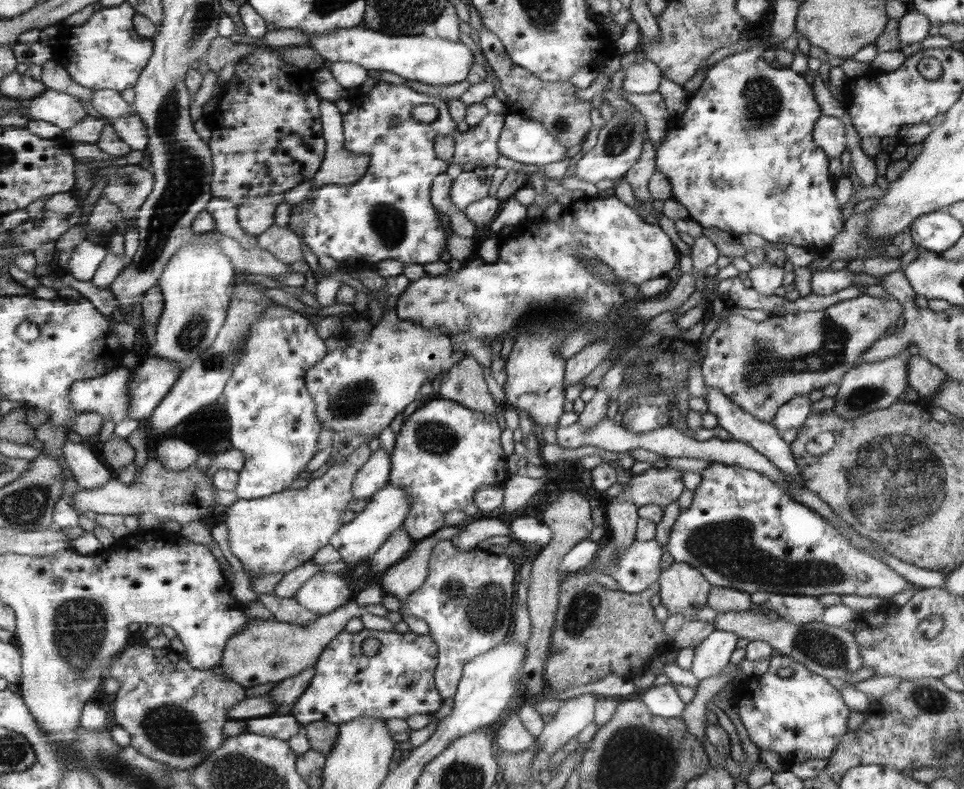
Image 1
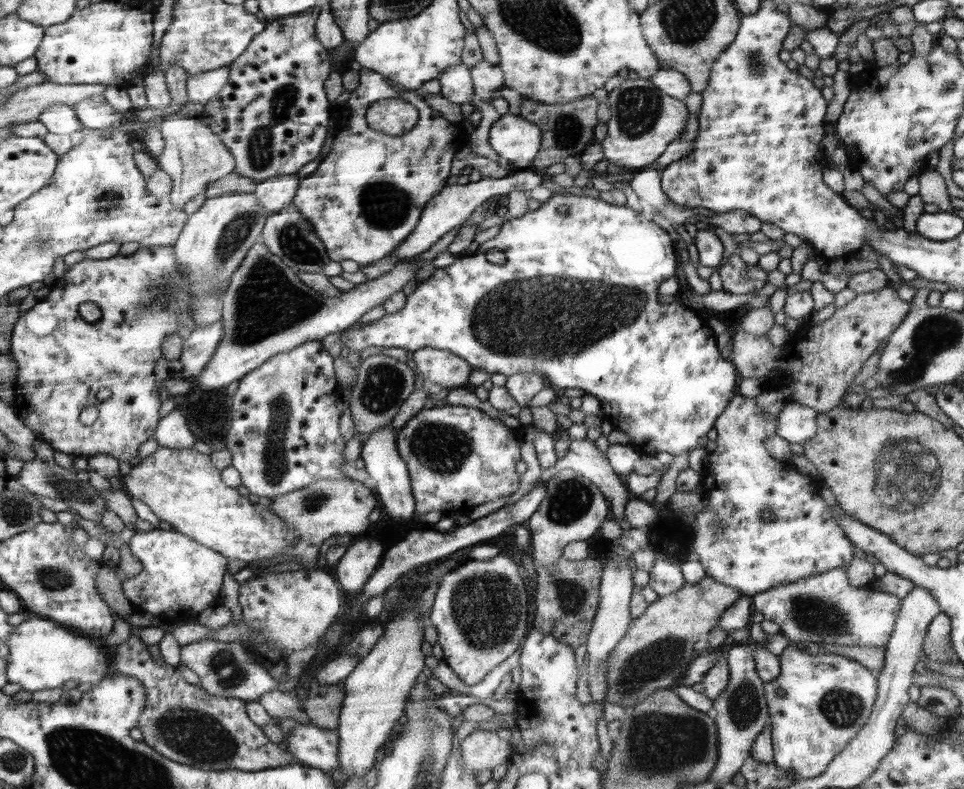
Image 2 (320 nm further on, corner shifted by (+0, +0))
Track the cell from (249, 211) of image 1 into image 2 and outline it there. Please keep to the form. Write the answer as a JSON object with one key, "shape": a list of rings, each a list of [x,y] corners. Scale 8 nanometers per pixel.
{"shape":[[[294,173],[275,176],[257,183],[253,193],[262,205],[264,214],[276,214],[292,204],[300,181],[298,173]]]}

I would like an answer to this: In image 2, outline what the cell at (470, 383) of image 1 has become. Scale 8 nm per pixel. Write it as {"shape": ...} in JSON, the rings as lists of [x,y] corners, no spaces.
{"shape":[[[421,348],[414,351],[414,362],[423,379],[430,384],[440,384],[449,390],[470,387],[468,377],[473,369],[466,360],[437,348]]]}

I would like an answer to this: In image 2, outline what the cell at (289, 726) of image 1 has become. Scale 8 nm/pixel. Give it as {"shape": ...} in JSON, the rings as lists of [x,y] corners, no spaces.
{"shape":[[[287,719],[282,730],[286,734],[289,752],[298,763],[322,769],[325,773],[339,768],[339,736],[335,729]]]}

